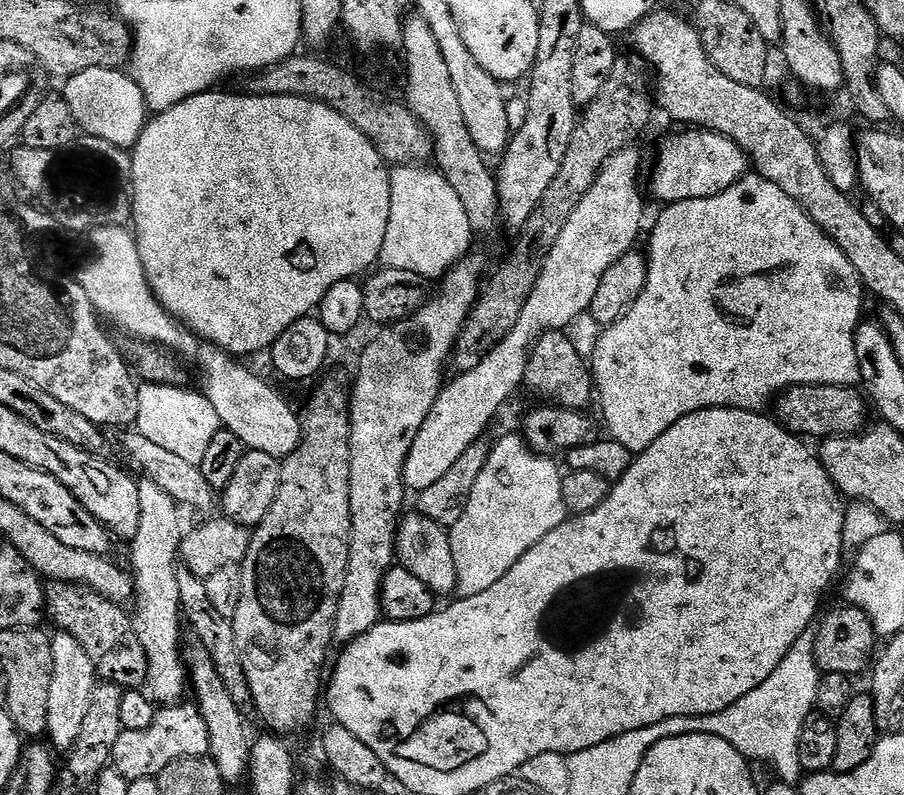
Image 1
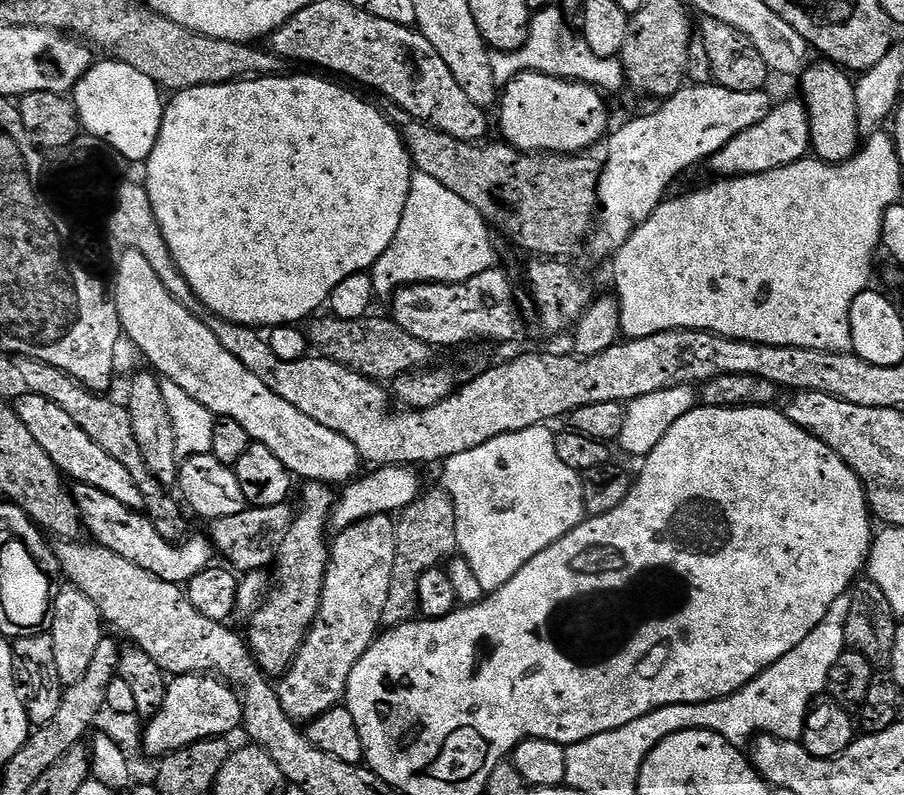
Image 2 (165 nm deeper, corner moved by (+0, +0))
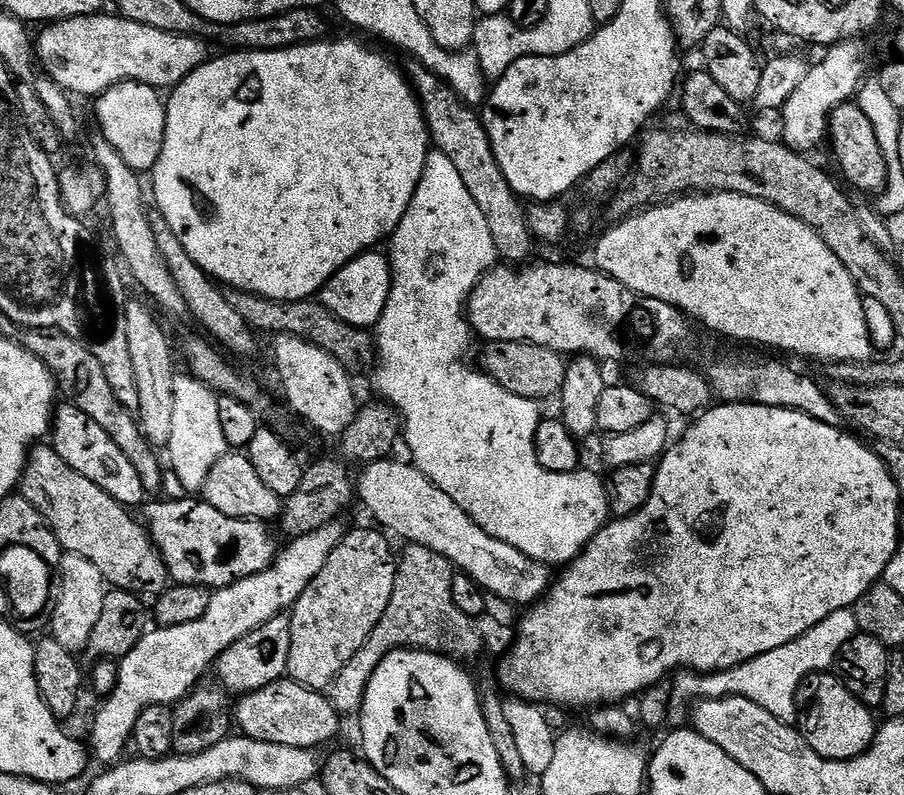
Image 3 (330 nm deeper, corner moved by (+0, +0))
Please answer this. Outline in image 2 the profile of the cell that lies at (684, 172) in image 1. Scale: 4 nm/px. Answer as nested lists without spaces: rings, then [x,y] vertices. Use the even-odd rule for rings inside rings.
[[[799,99],[788,100],[785,104],[769,107],[768,116],[762,118],[750,130],[742,130],[722,150],[713,154],[710,167],[720,178],[739,178],[741,176],[757,176],[770,170],[778,170],[782,166],[790,166],[794,162],[805,159],[812,146],[810,138],[810,122],[808,111]]]

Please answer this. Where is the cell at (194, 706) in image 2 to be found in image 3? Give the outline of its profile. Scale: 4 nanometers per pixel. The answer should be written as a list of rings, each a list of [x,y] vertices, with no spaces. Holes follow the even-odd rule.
[[[287,615],[270,618],[256,630],[250,630],[246,638],[238,638],[234,646],[230,646],[214,665],[214,673],[221,685],[229,693],[243,694],[257,692],[262,686],[270,686],[274,682],[285,679],[290,658],[290,619]]]

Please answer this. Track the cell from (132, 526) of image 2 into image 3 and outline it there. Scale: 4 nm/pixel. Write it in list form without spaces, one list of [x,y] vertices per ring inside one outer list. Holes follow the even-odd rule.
[[[203,498],[184,499],[188,500],[156,500],[142,508],[143,523],[175,583],[225,588],[266,570],[275,560],[278,543],[265,521],[230,518],[230,514],[214,510]]]

